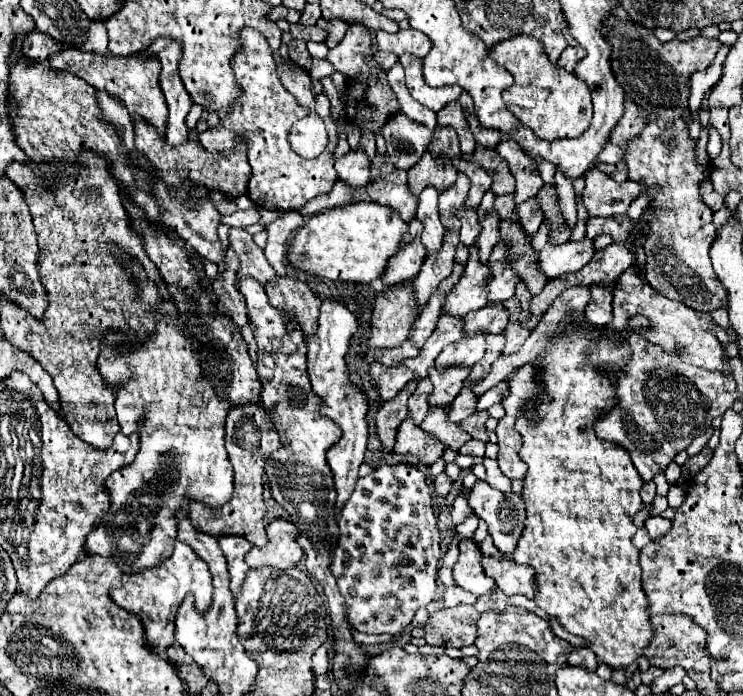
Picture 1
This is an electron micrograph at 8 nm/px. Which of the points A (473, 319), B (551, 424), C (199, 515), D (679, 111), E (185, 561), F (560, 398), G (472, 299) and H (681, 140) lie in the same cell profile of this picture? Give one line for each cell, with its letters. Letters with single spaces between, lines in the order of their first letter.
A
B F
C
D H
E
G

